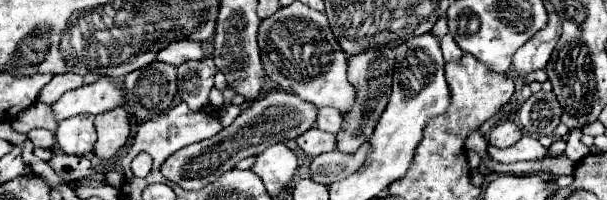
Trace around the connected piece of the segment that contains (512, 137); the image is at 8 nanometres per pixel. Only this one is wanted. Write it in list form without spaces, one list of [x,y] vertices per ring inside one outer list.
[[[509,120],[499,122],[489,132],[489,144],[495,148],[509,148],[509,146],[517,144],[519,138],[521,138],[521,128]]]

